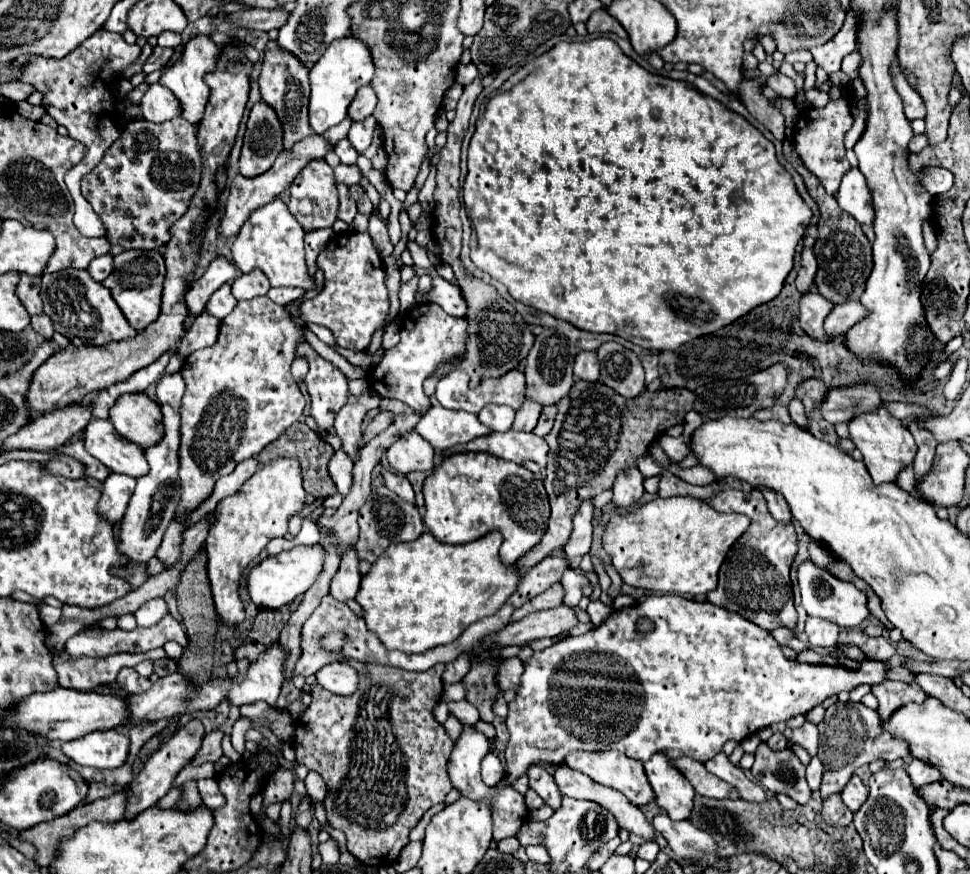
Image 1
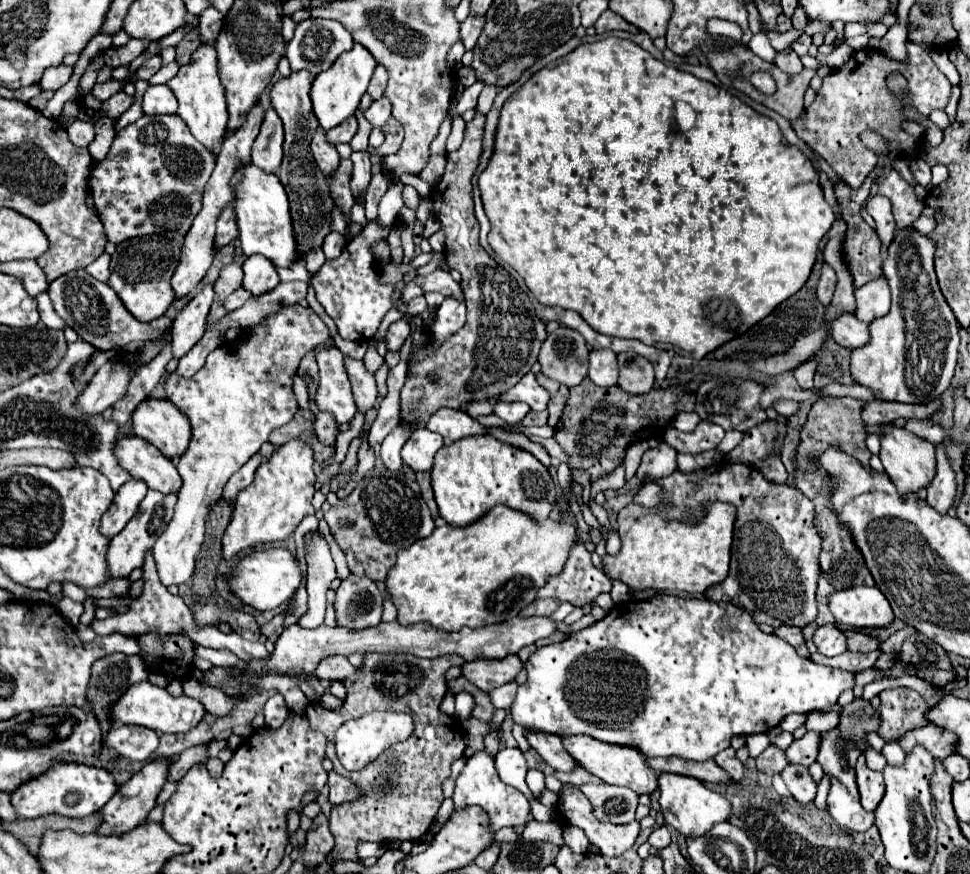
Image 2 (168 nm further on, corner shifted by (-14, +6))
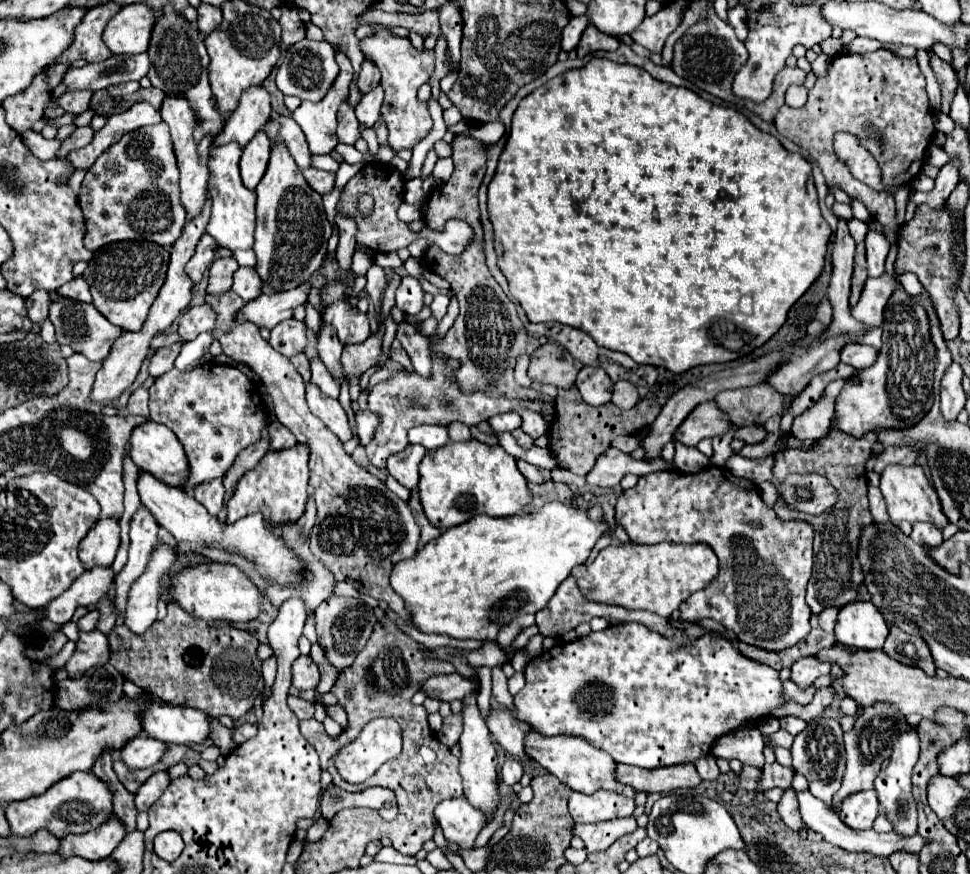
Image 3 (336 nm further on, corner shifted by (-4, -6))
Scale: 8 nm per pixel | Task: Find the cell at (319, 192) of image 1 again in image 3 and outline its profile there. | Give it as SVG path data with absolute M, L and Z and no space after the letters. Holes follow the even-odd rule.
M280 115L272 121L268 121L264 131L270 137L270 141L280 137L280 139L284 139L284 143L288 143L288 149L290 149L290 153L292 153L292 157L294 157L294 161L300 169L310 169L312 167L312 153L308 149L306 137L304 137L302 129L298 127L298 123L292 117Z

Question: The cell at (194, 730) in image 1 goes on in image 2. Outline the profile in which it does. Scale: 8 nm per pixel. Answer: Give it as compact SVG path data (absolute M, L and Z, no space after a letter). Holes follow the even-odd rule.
M156 759L156 761L150 761L142 767L142 771L138 771L128 783L124 783L116 795L100 809L100 815L102 815L102 823L100 827L96 829L98 835L122 835L122 833L128 833L132 831L134 827L138 827L140 823L146 821L148 813L152 811L152 807L156 805L156 797L162 789L162 785L166 783L166 775L168 775L168 759Z

